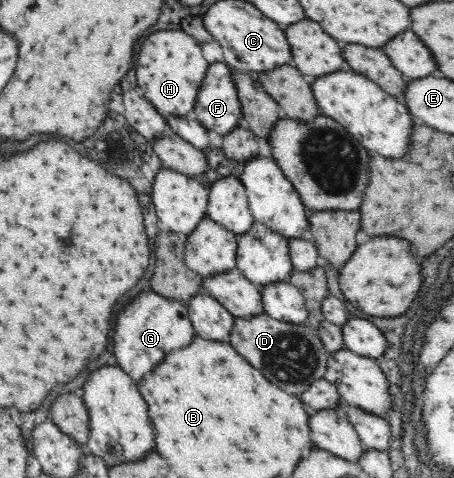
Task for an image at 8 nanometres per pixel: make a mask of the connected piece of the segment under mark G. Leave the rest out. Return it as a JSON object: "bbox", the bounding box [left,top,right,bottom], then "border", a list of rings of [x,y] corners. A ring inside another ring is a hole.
{"bbox":[114,294,194,380],"border":[[[138,294],[130,306],[122,306],[114,326],[114,356],[118,366],[134,380],[140,380],[150,368],[164,360],[176,348],[190,344],[194,328],[188,318],[184,301],[158,296],[158,294]]]}

